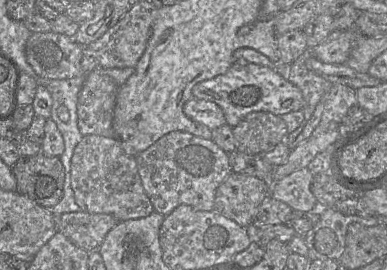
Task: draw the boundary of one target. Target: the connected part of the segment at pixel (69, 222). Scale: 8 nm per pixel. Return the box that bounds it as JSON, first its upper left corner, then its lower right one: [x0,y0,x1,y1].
[56,210,118,252]

